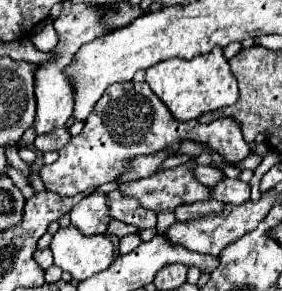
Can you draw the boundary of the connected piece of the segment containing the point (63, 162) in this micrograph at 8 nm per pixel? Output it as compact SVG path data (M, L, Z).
M116 83L100 97L94 111L86 119L86 125L80 135L72 137L70 143L60 149L60 157L52 165L44 165L40 177L48 191L62 197L72 197L98 187L102 183L114 181L120 171L126 167L126 161L136 155L158 153L166 147L178 145L182 139L194 139L210 145L220 155L226 155L226 161L240 161L250 155L248 143L244 143L240 125L236 119L216 119L208 125L192 119L192 123L180 123L172 119L172 113L164 103L152 93L148 83Z

